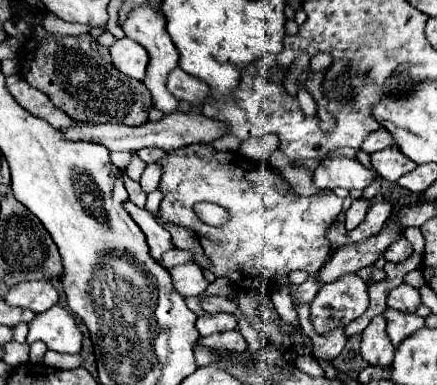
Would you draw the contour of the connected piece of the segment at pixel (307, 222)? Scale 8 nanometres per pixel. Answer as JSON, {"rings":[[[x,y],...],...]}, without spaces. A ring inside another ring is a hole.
{"rings":[[[211,144],[169,150],[157,164],[163,168],[159,182],[159,190],[163,192],[161,218],[199,236],[203,252],[211,260],[209,270],[217,278],[229,278],[235,286],[253,290],[259,296],[259,318],[265,324],[273,322],[287,334],[301,330],[297,322],[291,324],[279,316],[271,300],[271,288],[265,284],[293,270],[305,270],[311,274],[325,266],[333,252],[333,244],[325,234],[337,220],[343,200],[333,192],[301,196],[289,184],[283,194],[277,190],[277,176],[271,168],[245,170],[239,166],[239,156],[223,156]],[[205,200],[221,204],[229,212],[225,224],[209,226],[197,218],[193,204]]]}

